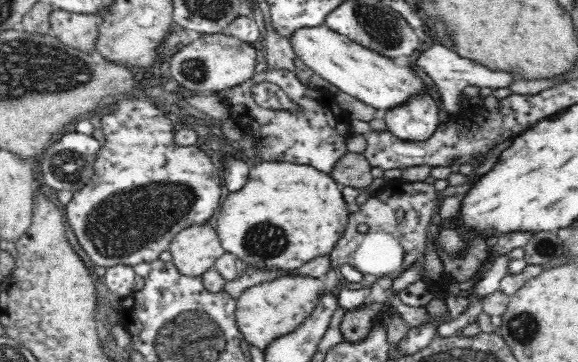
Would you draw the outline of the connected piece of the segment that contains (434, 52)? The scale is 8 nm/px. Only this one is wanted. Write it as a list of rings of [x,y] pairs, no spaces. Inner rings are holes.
[[[434,42],[429,49],[422,52],[415,65],[434,80],[441,93],[445,110],[452,116],[459,116],[459,98],[461,98],[462,90],[467,86],[479,86],[479,88],[487,86],[487,88],[492,89],[505,88],[511,86],[511,83],[515,82],[515,80],[518,80],[515,77],[515,73],[511,73],[511,71],[487,68],[473,60],[463,58],[456,52],[456,49],[451,49],[439,42]]]

